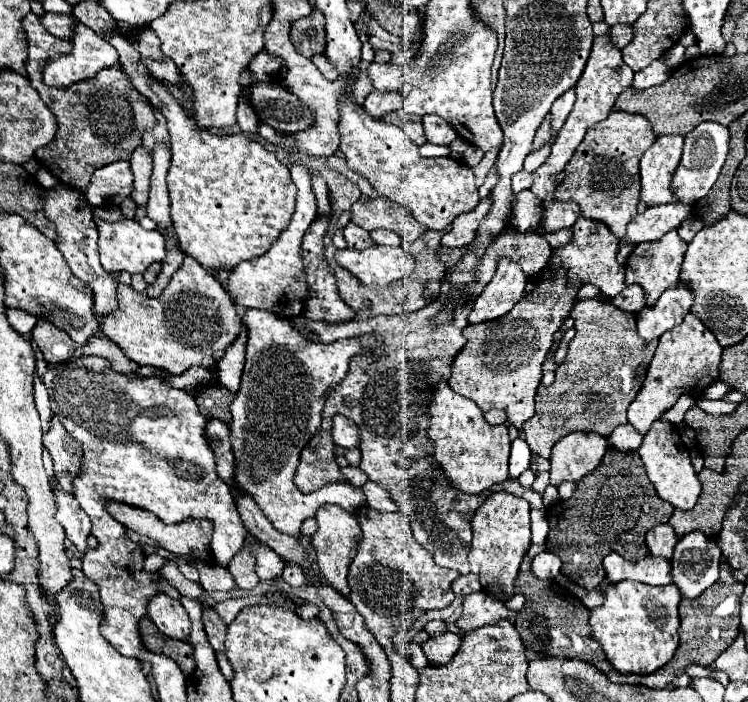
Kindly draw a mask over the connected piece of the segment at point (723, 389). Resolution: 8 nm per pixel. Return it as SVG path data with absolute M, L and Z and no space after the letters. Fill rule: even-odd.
M715 381L709 385L709 389L705 389L703 393L703 399L721 399L725 393L729 393L731 387L729 385L723 385L721 381Z

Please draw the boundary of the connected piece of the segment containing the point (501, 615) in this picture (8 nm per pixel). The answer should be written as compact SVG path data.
M479 591L465 597L463 613L455 621L455 625L461 629L459 635L467 635L483 625L491 625L507 617L509 617L509 609L501 601L495 601L493 597L487 597L487 593Z

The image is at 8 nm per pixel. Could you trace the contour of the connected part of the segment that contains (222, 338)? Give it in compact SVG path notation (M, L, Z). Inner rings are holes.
M185 255L183 265L175 271L167 289L155 299L151 299L143 293L137 293L131 285L119 283L117 285L117 309L103 317L101 331L115 345L119 345L119 349L123 349L123 353L129 359L133 359L135 363L161 367L161 369L169 371L171 375L181 375L191 365L215 367L217 361L221 359L225 347L237 337L241 327L243 327L241 317L237 315L235 305L233 305L229 293L223 289L223 285L205 267L201 267L199 261Z

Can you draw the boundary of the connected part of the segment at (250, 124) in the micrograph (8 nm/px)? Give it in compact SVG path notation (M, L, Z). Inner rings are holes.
M245 95L239 99L239 115L237 115L237 123L239 123L241 131L245 131L245 133L257 133L257 123L259 123L259 121L257 121L257 117L255 117L251 105L247 103Z

